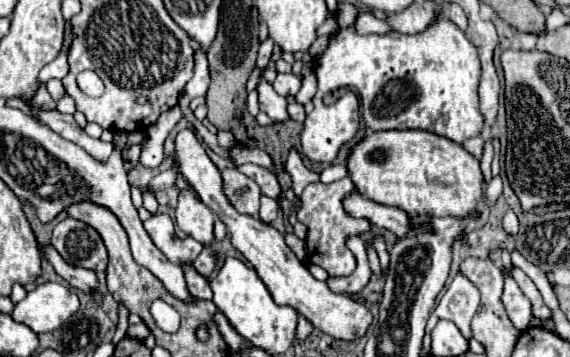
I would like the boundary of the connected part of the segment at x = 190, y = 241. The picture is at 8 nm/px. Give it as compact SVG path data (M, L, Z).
M153 215L151 219L147 219L143 223L145 231L149 233L149 237L153 239L153 243L165 253L165 257L171 263L185 263L185 261L195 261L195 257L203 251L203 243L195 241L193 237L187 237L185 241L181 241L175 231L173 231L173 221L169 219L169 215Z

